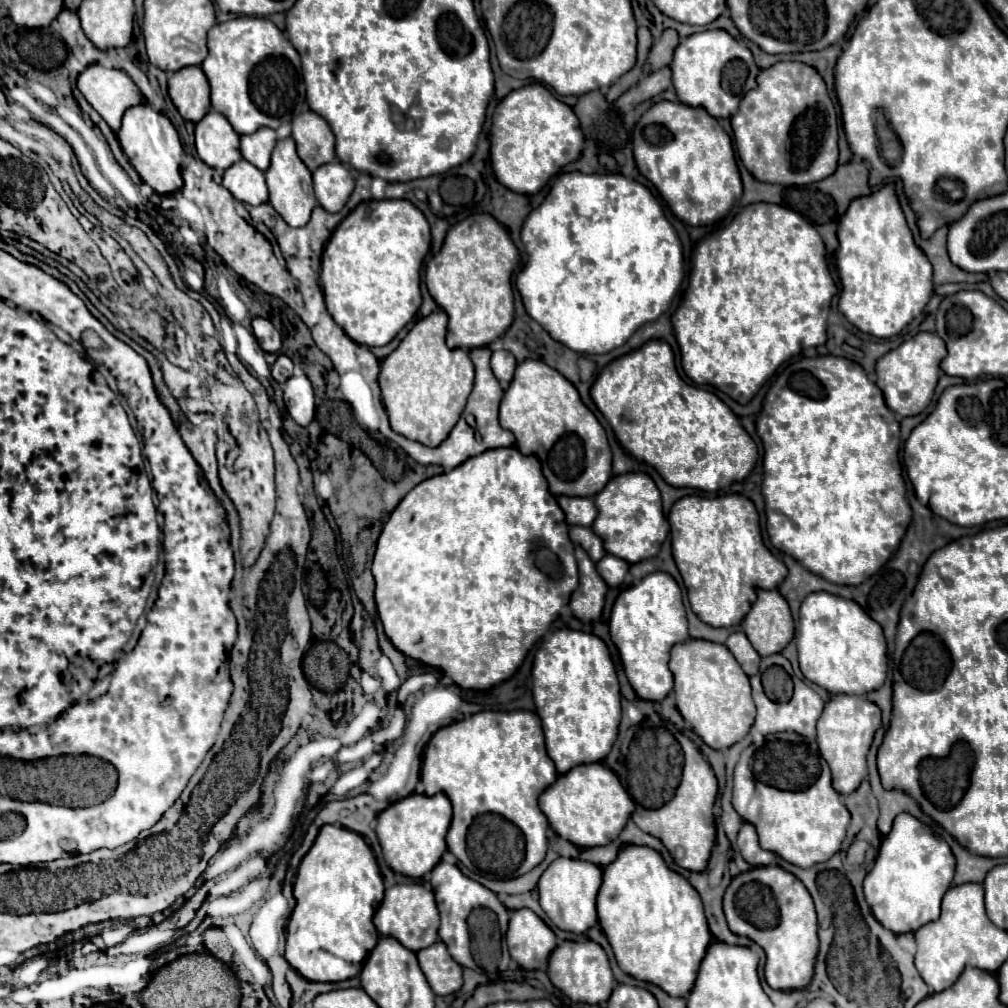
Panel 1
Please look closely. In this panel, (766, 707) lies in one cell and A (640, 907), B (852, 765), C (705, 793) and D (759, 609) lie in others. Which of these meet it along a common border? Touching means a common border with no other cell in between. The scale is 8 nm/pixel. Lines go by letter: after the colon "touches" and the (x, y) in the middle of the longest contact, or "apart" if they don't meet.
A: apart
B: touches (818, 718)
C: apart
D: touches (771, 653)

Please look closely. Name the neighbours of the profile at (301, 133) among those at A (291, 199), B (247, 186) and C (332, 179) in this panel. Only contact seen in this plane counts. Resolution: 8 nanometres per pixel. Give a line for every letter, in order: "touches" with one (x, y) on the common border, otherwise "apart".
A: touches (298, 154)
B: apart
C: touches (322, 164)

